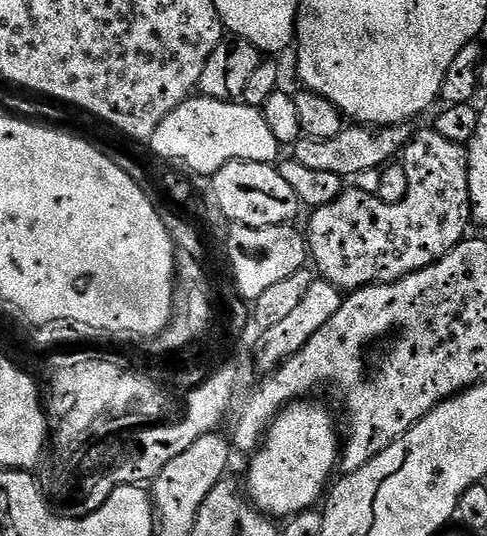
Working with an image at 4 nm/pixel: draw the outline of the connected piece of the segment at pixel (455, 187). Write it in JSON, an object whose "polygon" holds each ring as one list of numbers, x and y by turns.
{"polygon":[[427,127,420,133,418,130,407,142,401,154,401,164,405,167,405,179,409,179,409,189,400,203,386,204,374,192,362,193,359,189,347,187,340,197,333,199,333,203,310,212,305,228,310,258,313,265,315,261,318,276,333,283,340,291,354,291,367,285,388,285,405,275,413,275,413,271,429,267,468,236,471,204,468,199,466,148,445,139,434,127]]}

